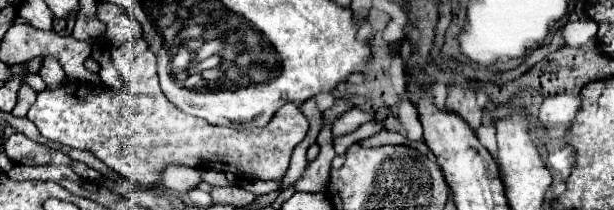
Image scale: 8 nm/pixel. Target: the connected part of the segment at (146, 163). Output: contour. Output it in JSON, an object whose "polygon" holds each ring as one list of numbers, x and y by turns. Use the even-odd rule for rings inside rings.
{"polygon":[[151,49,115,67,125,81,123,89,95,87,69,79,57,89,45,87,39,91,29,119,43,137,67,147,91,151,113,171,137,185,157,183,159,171,169,163,233,173,241,177,241,181,283,179,293,149,309,131,309,121,295,103,285,103,273,119,259,129,209,125,203,119,183,113,163,95,157,79,157,57]]}

